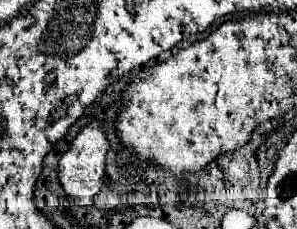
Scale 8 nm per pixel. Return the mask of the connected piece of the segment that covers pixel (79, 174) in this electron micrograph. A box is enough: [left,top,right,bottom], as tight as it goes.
[58,121,108,205]

